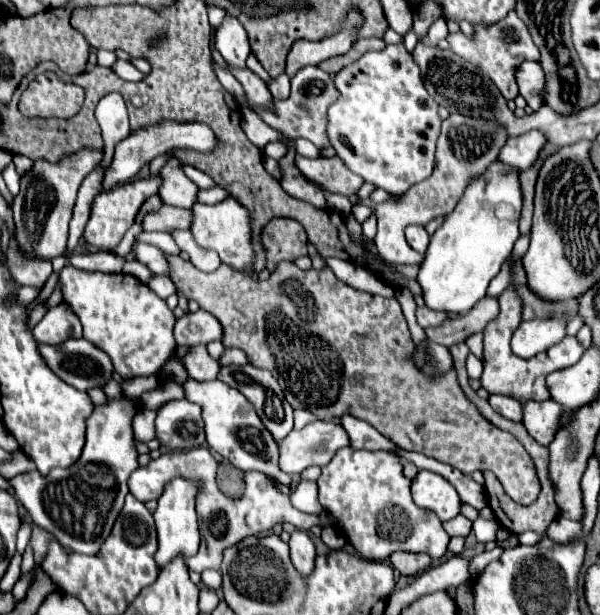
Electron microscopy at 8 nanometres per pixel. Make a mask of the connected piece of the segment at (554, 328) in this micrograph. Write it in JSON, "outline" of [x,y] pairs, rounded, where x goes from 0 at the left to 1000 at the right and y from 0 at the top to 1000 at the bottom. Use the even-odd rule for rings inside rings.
{"outline":[[[942,514],[912,517],[912,520],[905,520],[905,517],[875,520],[858,537],[852,566],[862,579],[885,582],[885,579],[905,572],[905,566],[912,566],[915,559],[928,559],[932,553],[938,553],[938,546],[945,543],[942,533],[945,533]]]}

